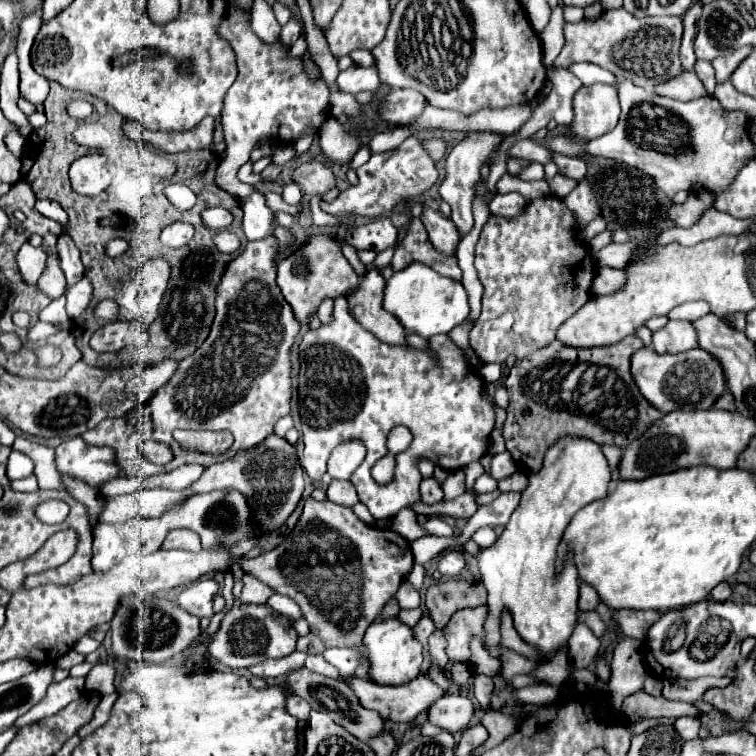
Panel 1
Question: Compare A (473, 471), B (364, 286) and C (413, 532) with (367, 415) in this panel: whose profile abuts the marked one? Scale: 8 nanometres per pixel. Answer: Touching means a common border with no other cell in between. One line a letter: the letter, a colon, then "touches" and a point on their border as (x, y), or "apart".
A: touches (470, 463)
B: touches (367, 329)
C: touches (398, 511)

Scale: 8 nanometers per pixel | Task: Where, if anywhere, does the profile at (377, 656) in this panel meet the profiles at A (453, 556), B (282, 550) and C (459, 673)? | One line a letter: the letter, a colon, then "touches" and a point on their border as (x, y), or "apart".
A: apart
B: touches (366, 630)
C: apart

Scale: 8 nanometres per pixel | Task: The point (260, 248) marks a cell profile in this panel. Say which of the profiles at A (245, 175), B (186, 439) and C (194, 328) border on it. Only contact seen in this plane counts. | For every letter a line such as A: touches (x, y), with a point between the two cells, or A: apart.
A: apart
B: touches (207, 429)
C: touches (208, 332)

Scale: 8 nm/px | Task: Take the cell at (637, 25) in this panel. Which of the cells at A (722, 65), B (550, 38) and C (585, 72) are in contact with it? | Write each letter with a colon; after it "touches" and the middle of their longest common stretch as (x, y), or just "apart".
A: apart
B: touches (562, 46)
C: touches (596, 65)

